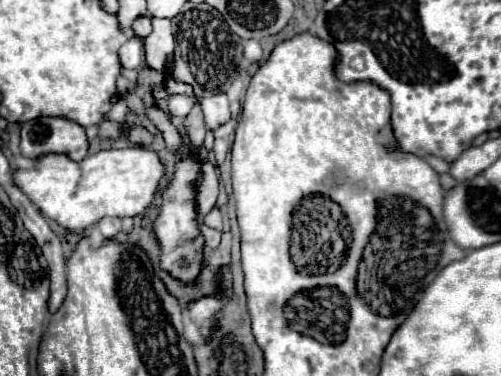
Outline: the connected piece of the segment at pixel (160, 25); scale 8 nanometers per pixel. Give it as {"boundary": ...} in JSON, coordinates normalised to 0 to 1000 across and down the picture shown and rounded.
{"boundary":[[[303,45],[305,85],[287,104],[289,162],[315,189],[327,184],[331,141],[347,138],[347,93],[339,82],[339,51]]]}

